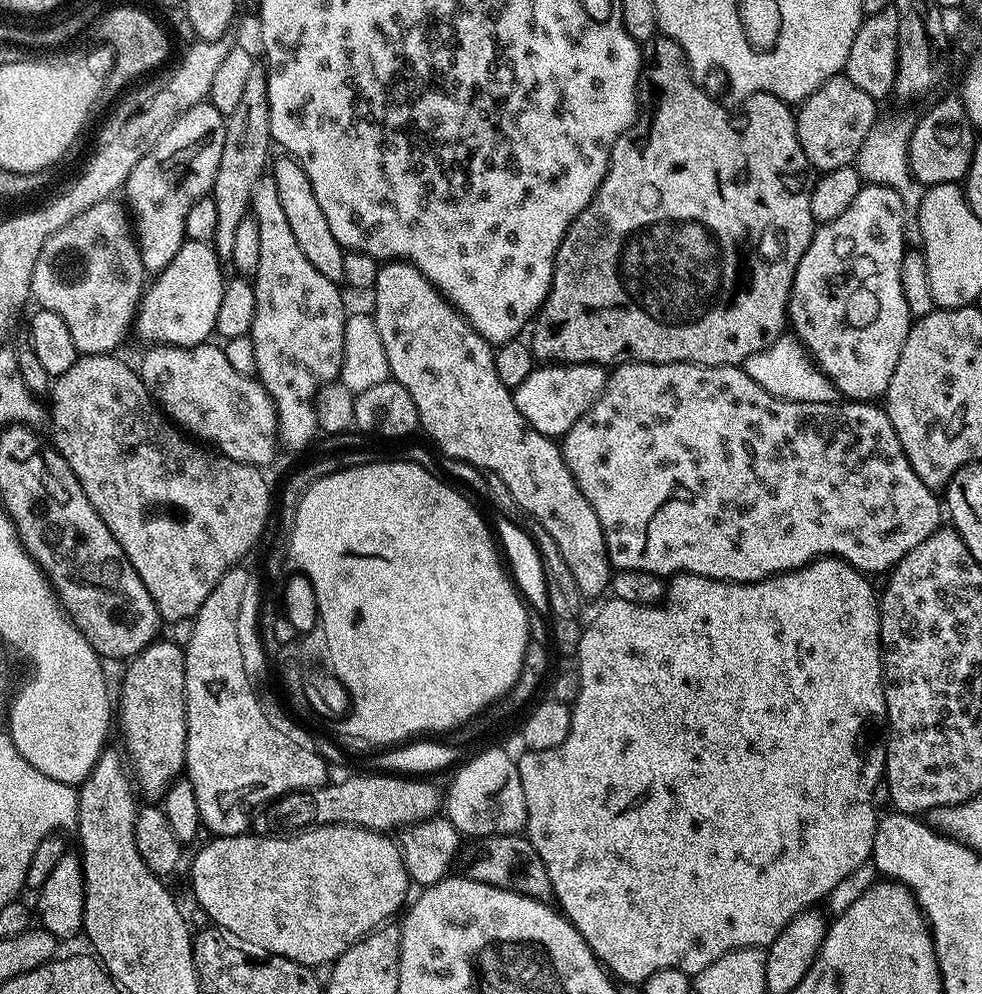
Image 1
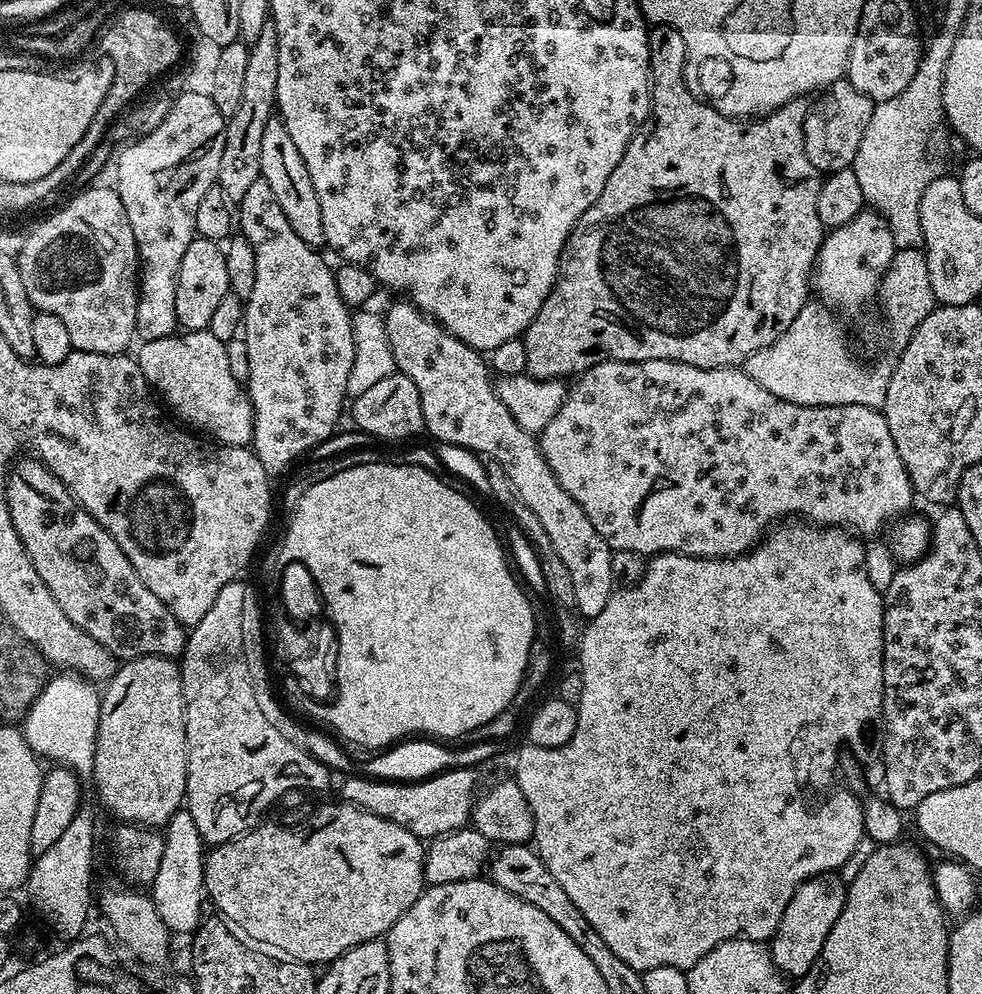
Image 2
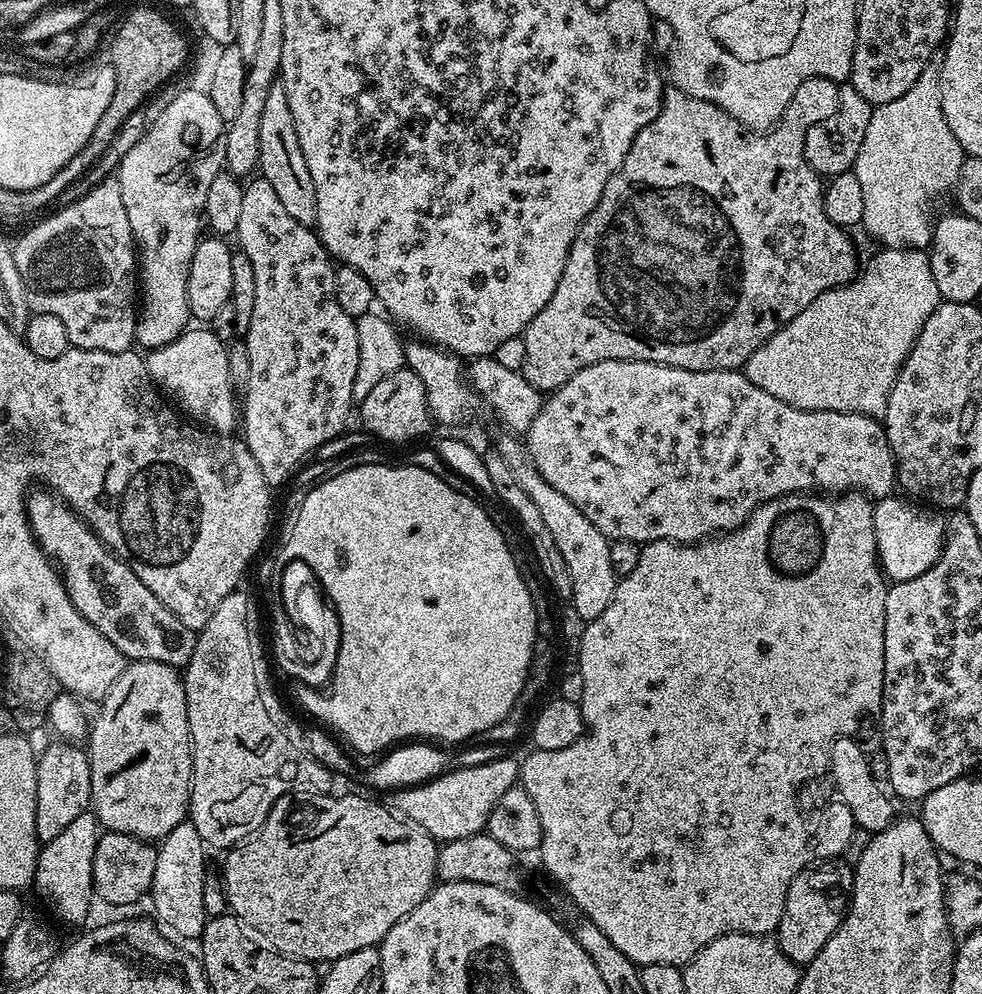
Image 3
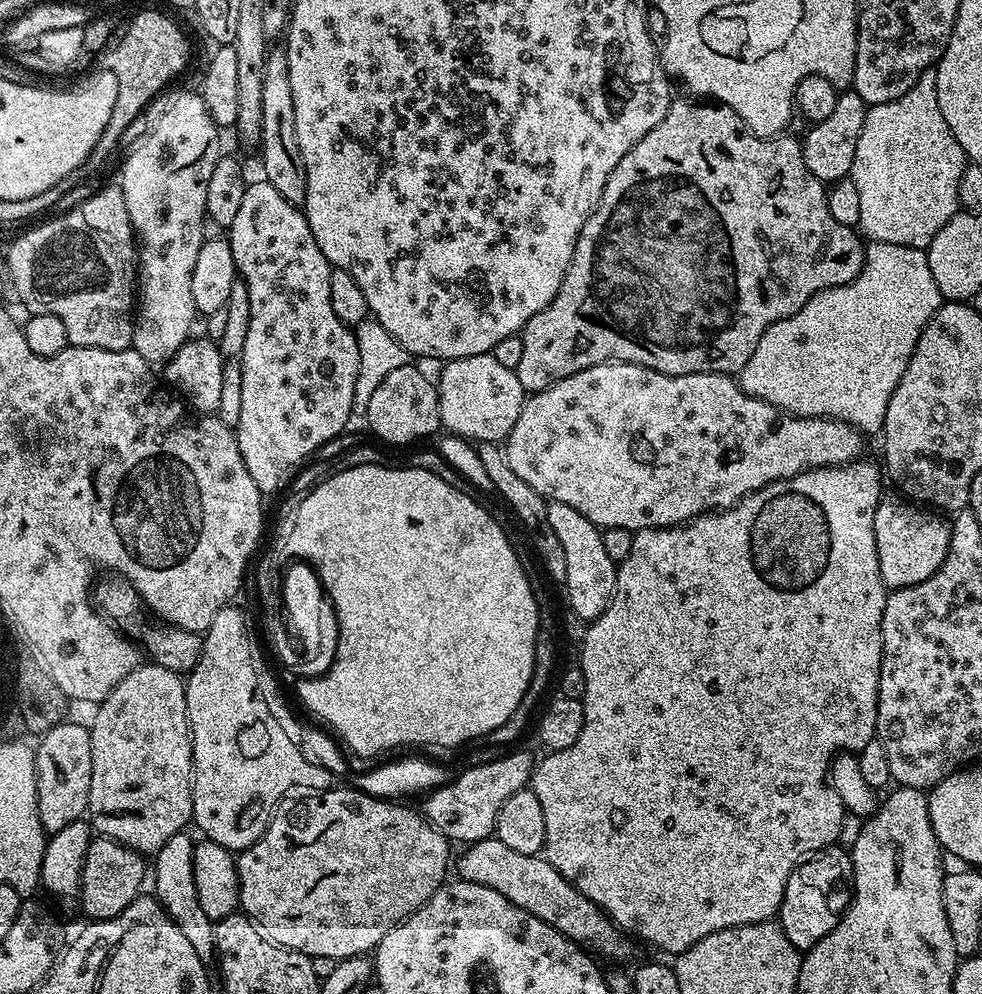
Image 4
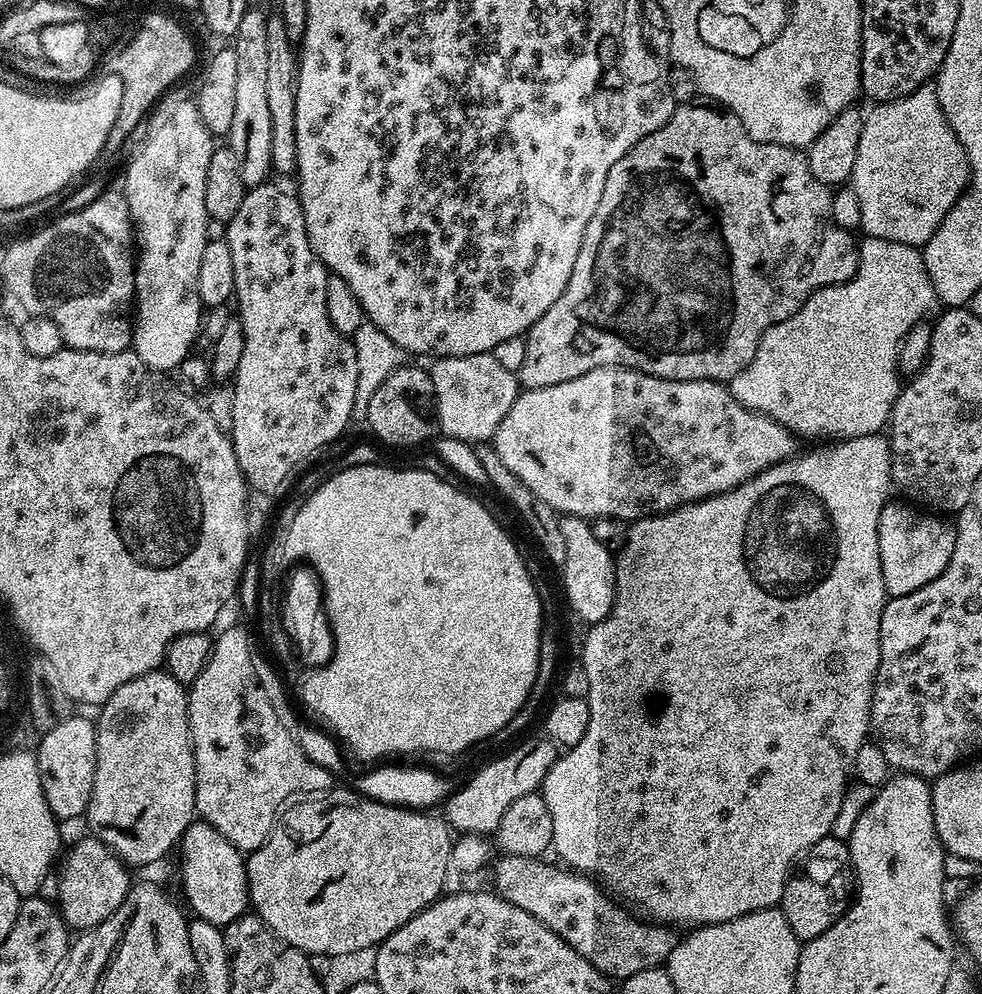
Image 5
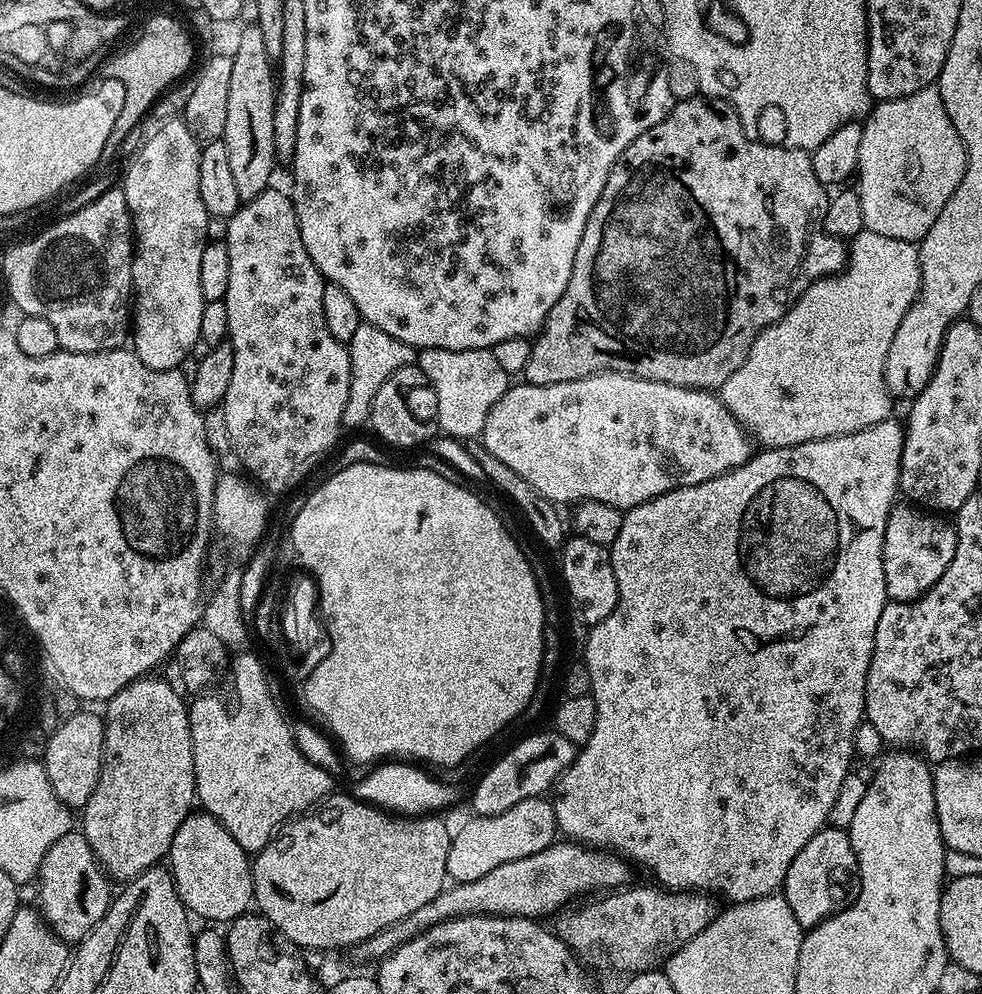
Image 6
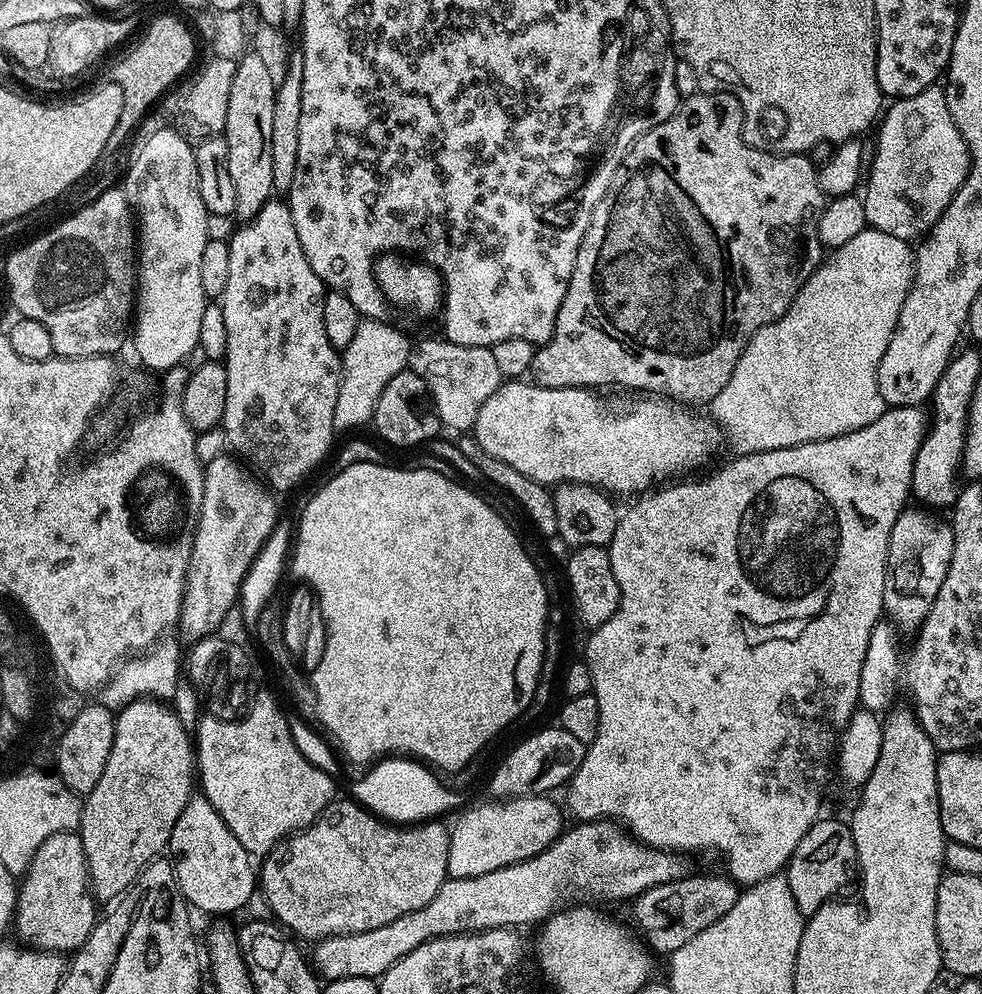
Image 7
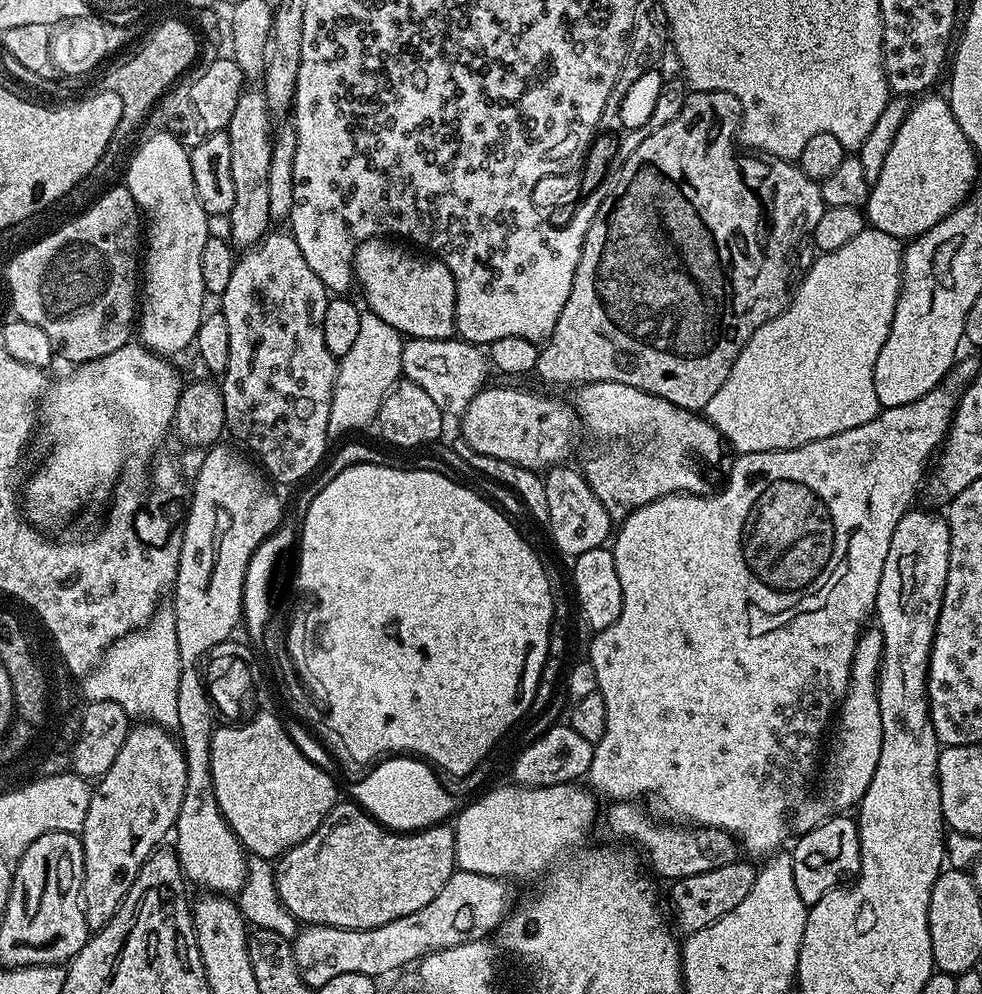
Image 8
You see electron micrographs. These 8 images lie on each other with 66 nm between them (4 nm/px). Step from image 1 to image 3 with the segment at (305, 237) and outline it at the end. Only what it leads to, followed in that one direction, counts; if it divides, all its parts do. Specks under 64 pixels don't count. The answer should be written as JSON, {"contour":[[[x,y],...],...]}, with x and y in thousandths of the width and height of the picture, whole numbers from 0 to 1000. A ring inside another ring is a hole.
{"contour":[[[278,82],[273,88],[271,103],[267,107],[267,119],[263,123],[263,147],[265,148],[264,176],[283,194],[283,199],[299,219],[315,227],[322,224],[322,192],[320,179],[312,167],[308,147],[303,144],[303,131],[299,131],[299,115],[295,115],[295,103],[291,103],[289,86]]]}

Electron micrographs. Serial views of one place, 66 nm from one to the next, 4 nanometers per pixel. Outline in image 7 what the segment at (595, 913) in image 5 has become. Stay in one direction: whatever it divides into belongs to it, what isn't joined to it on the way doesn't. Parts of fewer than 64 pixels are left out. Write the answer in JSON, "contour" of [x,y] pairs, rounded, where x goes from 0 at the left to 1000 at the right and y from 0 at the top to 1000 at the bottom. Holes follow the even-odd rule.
{"contour":[[[702,879],[696,881],[693,885],[666,891],[643,906],[645,926],[643,929],[665,959],[683,960],[686,956],[699,952],[699,948],[703,948],[707,940],[715,940],[719,932],[727,932],[727,928],[731,928],[735,920],[740,920],[743,911],[747,911],[747,907],[752,907],[755,896],[755,890],[737,879],[734,881]]]}

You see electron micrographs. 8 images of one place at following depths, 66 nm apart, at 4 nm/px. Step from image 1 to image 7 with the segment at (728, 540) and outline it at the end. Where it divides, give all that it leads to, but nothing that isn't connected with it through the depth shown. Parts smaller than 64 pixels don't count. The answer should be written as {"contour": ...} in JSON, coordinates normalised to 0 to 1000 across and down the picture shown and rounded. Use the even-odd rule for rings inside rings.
{"contour":[[[521,380],[509,385],[491,404],[479,435],[495,457],[523,469],[527,477],[536,477],[544,485],[555,489],[601,487],[628,500],[638,495],[656,497],[685,481],[700,480],[705,477],[700,475],[715,470],[735,448],[732,427],[724,418],[716,419],[716,413],[664,396],[648,400],[652,402],[619,403],[611,397],[602,390],[553,390],[534,380]]]}

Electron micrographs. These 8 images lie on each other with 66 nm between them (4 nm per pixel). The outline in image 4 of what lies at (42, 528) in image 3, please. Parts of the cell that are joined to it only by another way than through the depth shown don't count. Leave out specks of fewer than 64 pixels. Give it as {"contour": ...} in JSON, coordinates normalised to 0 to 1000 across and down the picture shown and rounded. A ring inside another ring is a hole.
{"contour":[[[110,577],[105,581],[107,584],[99,582],[97,585],[92,597],[98,615],[119,636],[131,642],[137,642],[141,645],[142,651],[149,657],[152,665],[169,670],[169,674],[177,674],[184,678],[195,676],[204,661],[204,655],[208,649],[207,643],[201,637],[191,636],[187,632],[164,630],[159,626],[147,628],[147,620],[149,621],[147,605],[143,603],[143,599],[136,594],[136,590],[132,590],[130,584],[126,584],[123,579],[117,577]]]}

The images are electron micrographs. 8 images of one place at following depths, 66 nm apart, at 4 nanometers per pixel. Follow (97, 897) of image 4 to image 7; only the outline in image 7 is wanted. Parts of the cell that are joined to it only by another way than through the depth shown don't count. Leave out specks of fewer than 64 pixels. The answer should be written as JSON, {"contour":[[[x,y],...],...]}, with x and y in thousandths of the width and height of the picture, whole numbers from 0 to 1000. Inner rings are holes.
{"contour":[[[76,836],[60,837],[47,843],[43,851],[39,851],[27,877],[22,882],[16,902],[14,938],[21,942],[19,945],[27,953],[39,954],[42,958],[73,960],[90,947],[91,940],[98,933],[100,929],[98,912],[100,909],[92,896],[90,868],[86,862],[80,840]]]}

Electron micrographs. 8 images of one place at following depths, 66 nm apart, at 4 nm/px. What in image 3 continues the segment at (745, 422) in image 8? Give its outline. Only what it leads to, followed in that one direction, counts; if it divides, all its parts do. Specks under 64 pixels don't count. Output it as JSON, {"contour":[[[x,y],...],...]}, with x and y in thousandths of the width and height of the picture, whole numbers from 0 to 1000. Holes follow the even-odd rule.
{"contour":[[[897,248],[895,253],[896,255],[881,270],[879,267],[878,273],[867,286],[856,286],[853,290],[846,290],[833,296],[833,300],[829,300],[829,304],[825,304],[825,308],[821,308],[821,312],[817,312],[817,316],[813,316],[808,322],[800,324],[800,328],[793,330],[782,343],[776,348],[772,348],[772,352],[768,352],[768,356],[764,356],[756,373],[765,386],[780,392],[780,396],[788,396],[788,400],[796,400],[796,404],[817,412],[853,412],[854,414],[873,414],[879,419],[899,420],[906,400],[906,392],[914,380],[916,370],[921,367],[921,361],[927,356],[939,328],[943,328],[943,320],[947,320],[947,316],[951,316],[951,312],[959,305],[959,299],[955,292],[955,284],[951,284],[949,260],[944,253],[935,249],[908,251],[902,248]]]}

